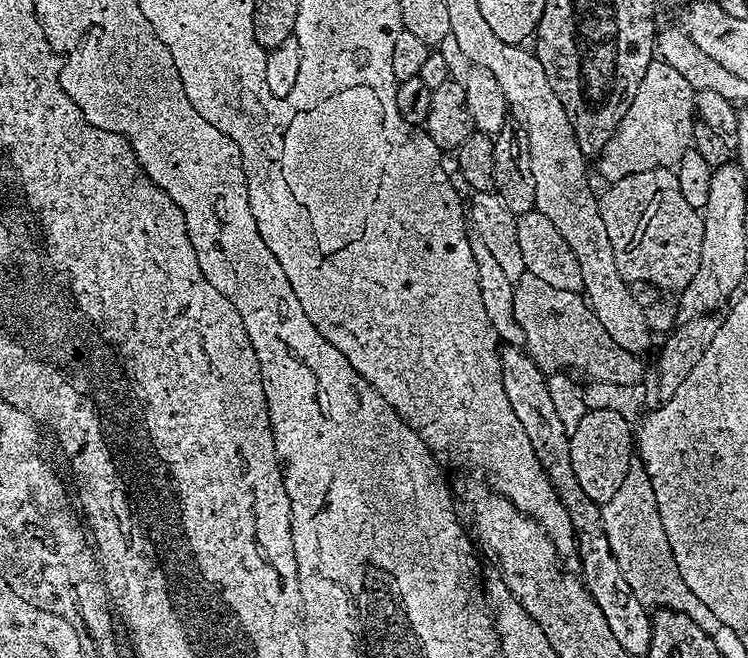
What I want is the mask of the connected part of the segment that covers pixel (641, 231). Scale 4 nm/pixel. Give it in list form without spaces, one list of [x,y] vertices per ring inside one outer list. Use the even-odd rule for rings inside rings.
[[[667,168],[646,170],[615,181],[609,188],[612,189],[598,200],[600,217],[606,226],[606,238],[610,238],[614,262],[618,262],[622,278],[629,282],[650,282],[661,290],[669,288],[673,294],[683,292],[690,278],[694,278],[694,273],[698,271],[698,258],[702,258],[704,218],[698,209],[686,202],[675,171]]]

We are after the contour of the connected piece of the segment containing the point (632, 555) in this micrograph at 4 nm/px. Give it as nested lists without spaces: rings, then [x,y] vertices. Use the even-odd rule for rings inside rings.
[[[633,463],[622,486],[618,486],[618,494],[601,507],[601,520],[623,578],[645,606],[652,610],[669,608],[686,614],[711,636],[721,631],[718,618],[714,618],[714,613],[690,591],[686,582],[682,582],[682,574],[678,574],[678,562],[674,562],[670,542],[666,542],[666,530],[662,530],[662,518],[658,518],[658,498],[654,498],[654,486],[650,486],[643,464]]]

